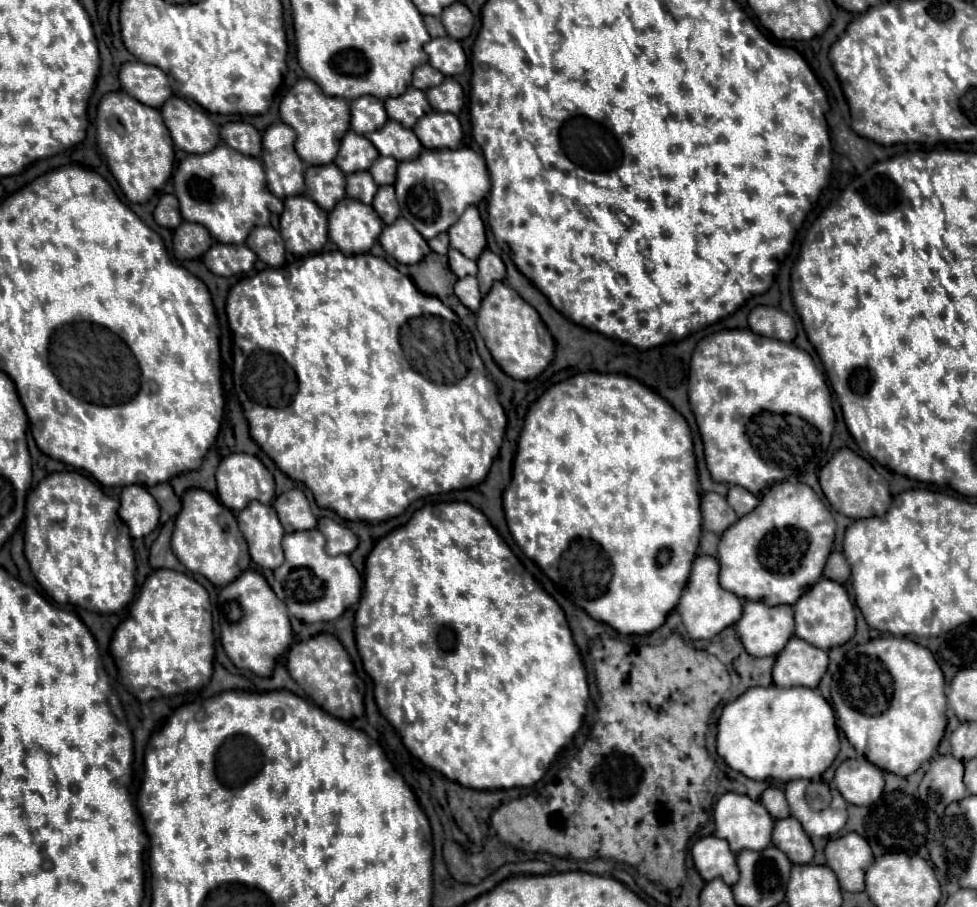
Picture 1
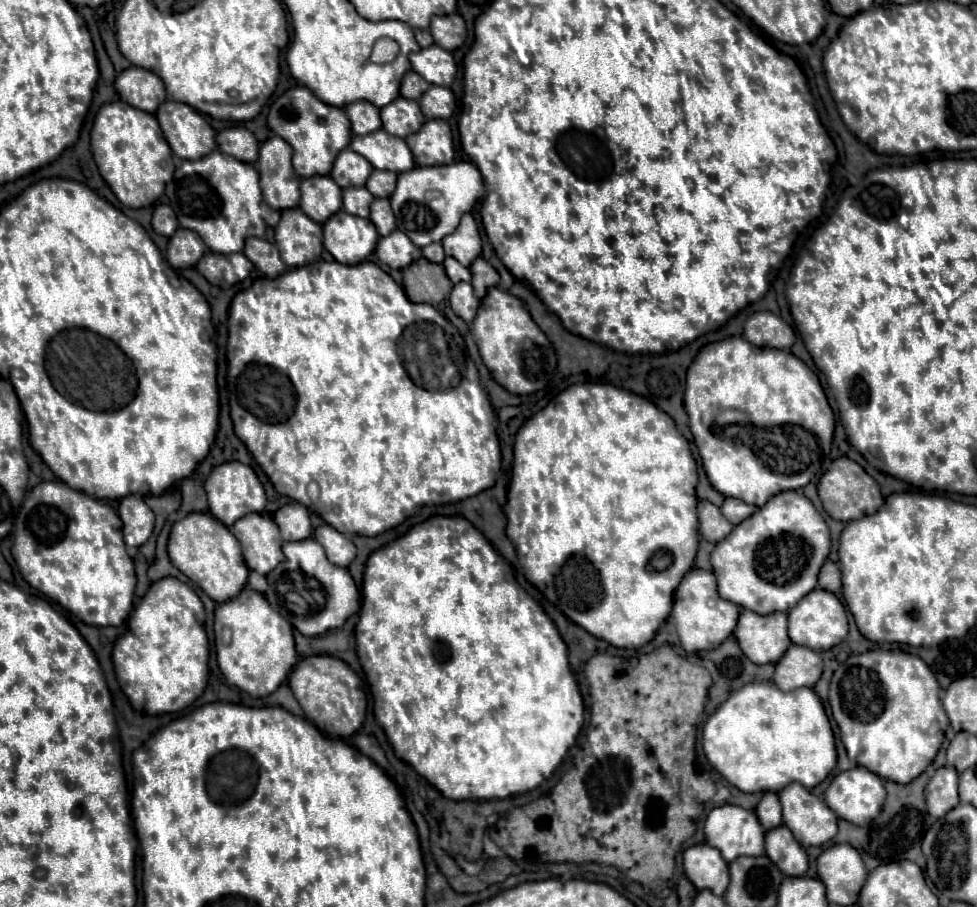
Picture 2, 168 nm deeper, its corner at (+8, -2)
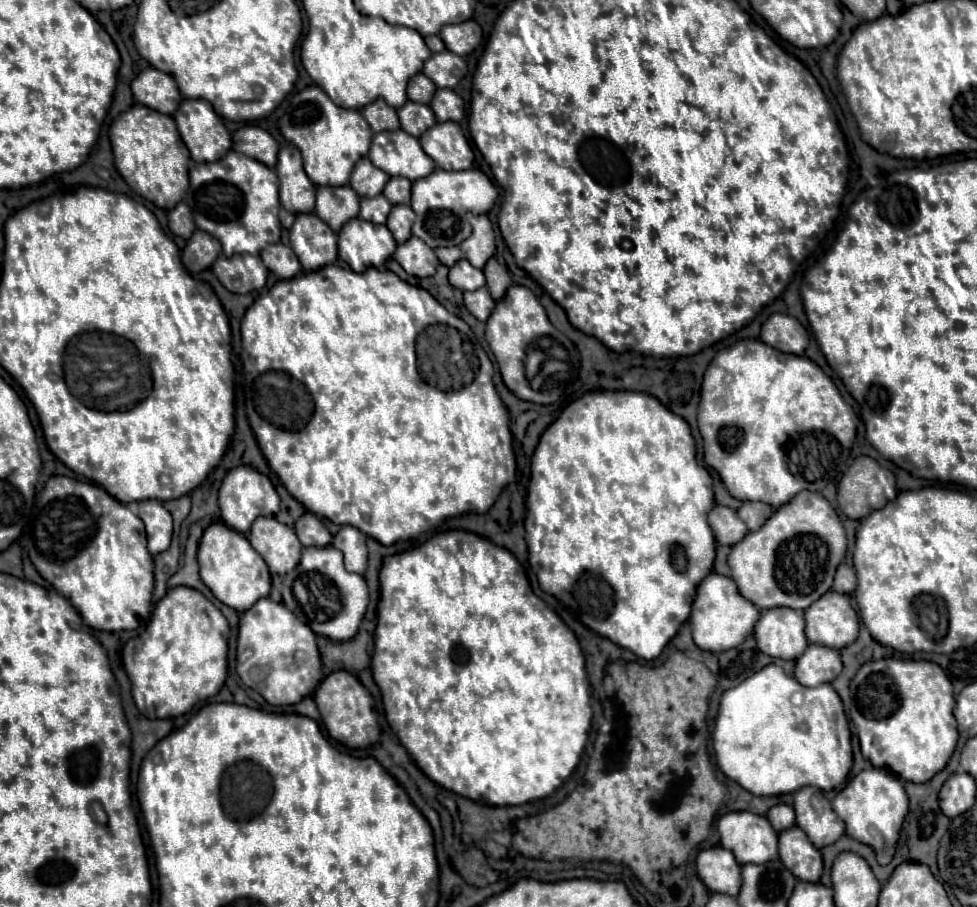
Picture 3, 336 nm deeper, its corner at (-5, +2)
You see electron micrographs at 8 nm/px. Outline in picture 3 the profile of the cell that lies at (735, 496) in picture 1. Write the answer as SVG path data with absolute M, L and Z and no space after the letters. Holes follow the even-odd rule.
M744 502L742 508L738 510L738 516L742 518L742 522L746 522L750 532L762 528L762 524L766 522L766 518L770 518L770 514L774 514L774 508L764 502Z

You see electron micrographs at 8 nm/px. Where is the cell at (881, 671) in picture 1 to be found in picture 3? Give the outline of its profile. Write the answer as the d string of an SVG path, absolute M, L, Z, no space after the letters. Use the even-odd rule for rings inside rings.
M898 658L872 660L856 672L850 690L854 698L850 718L858 730L862 754L874 768L890 770L900 780L922 784L948 764L958 742L952 714L956 702L952 684L938 664Z

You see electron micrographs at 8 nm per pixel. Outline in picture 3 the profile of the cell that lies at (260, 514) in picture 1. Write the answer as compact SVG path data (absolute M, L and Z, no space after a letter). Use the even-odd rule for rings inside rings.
M256 518L248 534L250 544L262 554L274 576L286 576L300 562L302 544L292 528L276 518Z

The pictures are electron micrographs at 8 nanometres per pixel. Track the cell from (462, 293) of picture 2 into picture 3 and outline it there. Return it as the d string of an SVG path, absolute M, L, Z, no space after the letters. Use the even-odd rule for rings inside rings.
M486 288L474 290L474 292L464 292L464 304L472 316L476 316L480 322L486 322L488 316L494 310L494 300Z

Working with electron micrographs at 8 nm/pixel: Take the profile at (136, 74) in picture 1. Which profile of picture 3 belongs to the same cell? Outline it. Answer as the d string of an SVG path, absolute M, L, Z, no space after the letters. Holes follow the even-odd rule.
M146 68L134 78L132 94L138 104L158 110L162 114L174 114L174 110L182 102L174 78L154 68Z

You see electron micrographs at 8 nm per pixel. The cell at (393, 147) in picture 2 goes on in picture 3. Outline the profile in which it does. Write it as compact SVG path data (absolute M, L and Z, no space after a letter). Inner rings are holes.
M404 130L374 134L368 158L388 176L402 176L410 182L426 178L436 168L436 162L422 150L420 140ZM386 144L394 144L394 150L384 150Z

